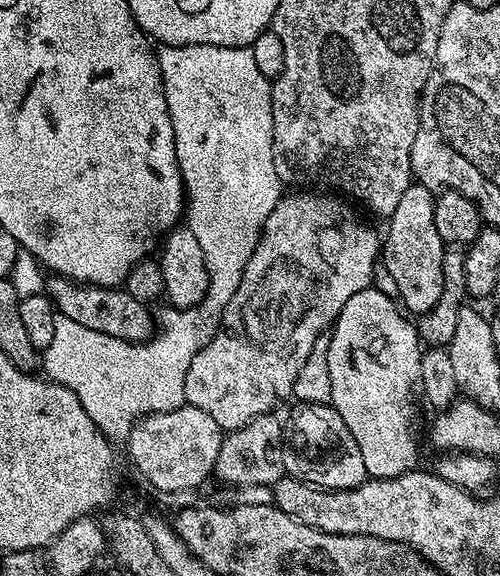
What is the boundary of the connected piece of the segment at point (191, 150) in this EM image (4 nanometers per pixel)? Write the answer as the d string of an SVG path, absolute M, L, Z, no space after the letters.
M193 44L192 46L168 46L160 45L157 50L159 56L159 67L161 68L161 80L165 88L165 104L169 108L169 120L173 128L175 137L175 147L177 148L177 164L183 177L183 188L185 191L185 225L197 236L197 244L201 244L201 252L205 256L205 266L209 272L209 292L205 300L201 300L199 306L192 306L190 310L177 310L166 308L167 310L158 311L157 314L157 336L152 336L148 342L122 342L113 336L105 336L101 332L93 332L85 328L85 324L77 324L77 320L69 320L69 316L56 313L53 320L53 340L49 348L41 352L41 370L50 381L61 384L77 396L81 402L81 408L93 420L93 424L102 434L106 434L108 439L115 444L126 443L131 435L131 430L136 422L149 414L157 412L169 412L170 410L179 410L185 405L187 397L185 396L185 372L189 372L189 364L193 364L193 356L197 347L204 341L203 329L214 323L222 315L223 310L233 300L233 292L241 284L241 276L245 272L245 264L249 264L249 256L259 243L259 237L263 231L265 220L269 220L269 212L277 208L279 199L284 197L285 183L277 176L277 168L273 168L273 104L271 103L272 83L257 68L257 60L253 60L253 52L245 46L237 48L225 48L224 46L210 46L209 44Z

